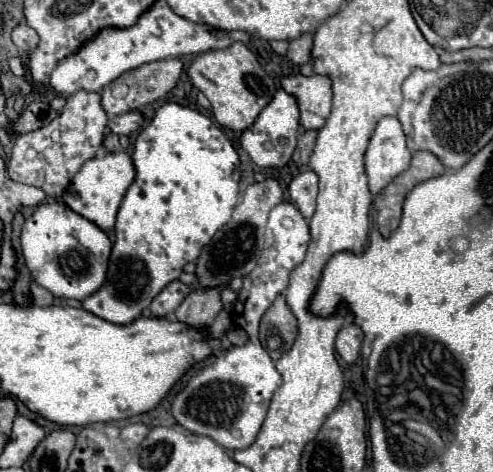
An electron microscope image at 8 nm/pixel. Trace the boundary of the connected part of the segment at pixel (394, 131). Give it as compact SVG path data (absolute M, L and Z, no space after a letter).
M395 116L381 118L365 152L365 172L369 176L371 194L381 192L395 176L405 172L409 164L411 152L403 126Z

